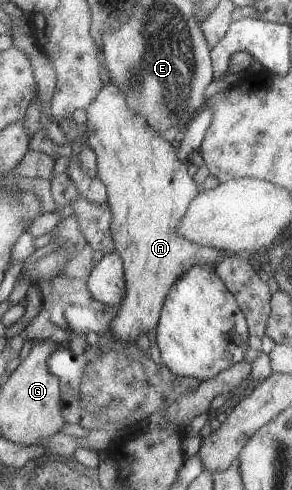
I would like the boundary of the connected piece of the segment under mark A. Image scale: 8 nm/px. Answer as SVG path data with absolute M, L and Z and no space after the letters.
M106 78L106 86L102 86L100 94L94 98L94 102L90 104L85 111L87 114L85 125L86 130L88 130L88 140L86 143L96 154L98 169L97 177L106 185L107 188L106 203L110 207L113 216L112 224L110 225L111 236L115 250L121 255L125 267L125 298L122 300L122 304L116 308L118 310L118 314L111 322L111 333L121 343L136 342L138 334L142 334L142 332L147 334L150 329L156 327L160 322L160 316L162 310L164 310L166 296L169 296L169 292L173 288L174 282L176 282L176 280L178 280L178 278L180 278L184 272L188 272L192 266L204 266L204 264L208 264L208 266L215 266L216 262L220 260L222 252L217 248L202 246L196 244L195 242L190 242L190 240L186 240L186 238L178 236L178 224L180 224L182 216L185 216L186 210L188 210L190 206L190 202L194 200L194 196L198 195L196 182L190 178L190 174L188 174L188 170L186 170L186 166L182 164L182 160L180 157L178 157L178 154L174 154L174 146L172 146L172 142L166 142L166 140L160 136L160 132L154 132L154 128L150 128L150 124L146 122L146 118L144 116L130 112L128 96L120 89L120 86L118 86L116 82L112 82L110 78Z

